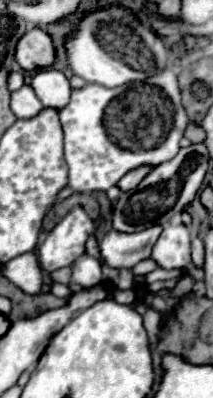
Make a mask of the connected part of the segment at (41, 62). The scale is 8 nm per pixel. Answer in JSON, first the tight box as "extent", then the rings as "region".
{"extent":[16,28,56,72],"region":[[[34,28],[20,38],[18,50],[16,50],[16,62],[24,70],[36,72],[36,70],[48,68],[54,64],[54,58],[56,58],[54,42],[46,30]]]}

